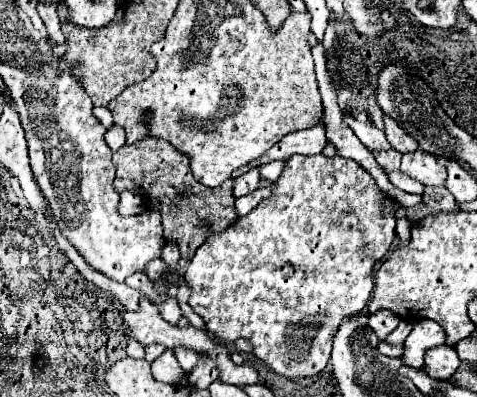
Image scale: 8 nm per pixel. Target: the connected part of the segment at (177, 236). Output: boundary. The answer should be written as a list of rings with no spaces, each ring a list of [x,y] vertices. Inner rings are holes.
[[[147,135],[133,145],[123,145],[117,153],[113,153],[113,165],[117,169],[115,191],[133,191],[141,197],[145,211],[157,211],[161,215],[163,235],[165,239],[177,243],[183,261],[191,261],[197,247],[203,245],[209,235],[207,227],[201,227],[203,219],[211,223],[211,229],[227,229],[239,219],[233,195],[235,179],[229,177],[215,189],[197,183],[189,157],[173,145],[163,143],[163,139]]]

